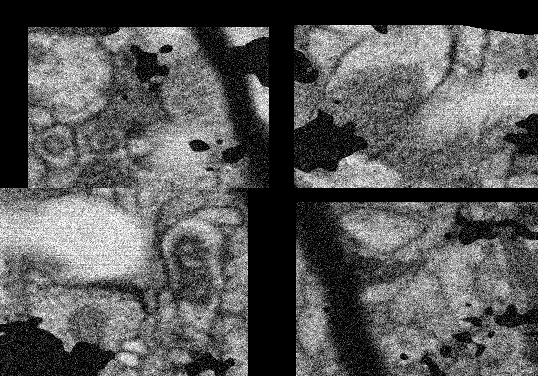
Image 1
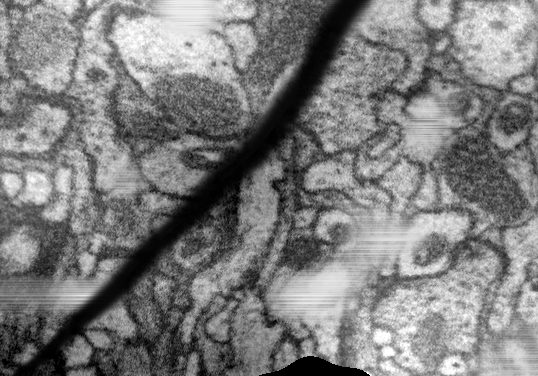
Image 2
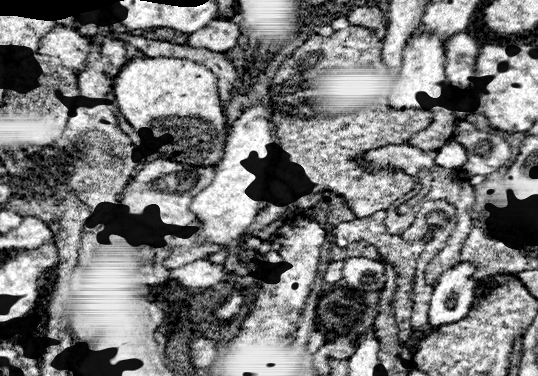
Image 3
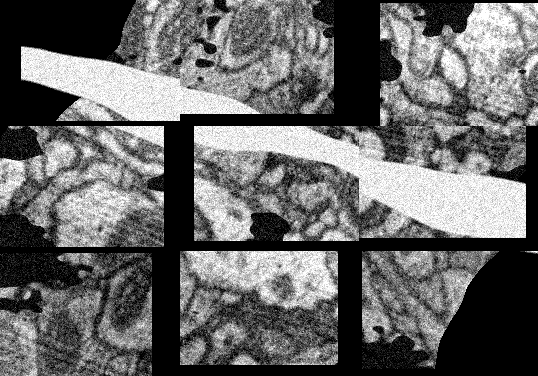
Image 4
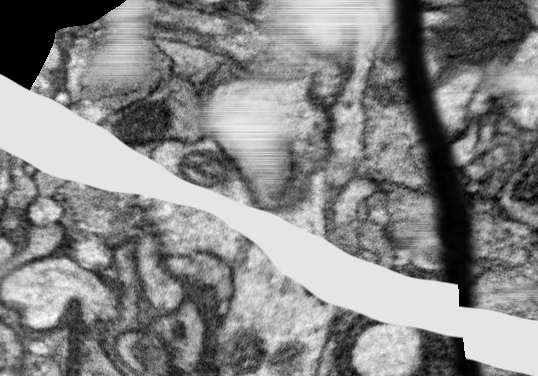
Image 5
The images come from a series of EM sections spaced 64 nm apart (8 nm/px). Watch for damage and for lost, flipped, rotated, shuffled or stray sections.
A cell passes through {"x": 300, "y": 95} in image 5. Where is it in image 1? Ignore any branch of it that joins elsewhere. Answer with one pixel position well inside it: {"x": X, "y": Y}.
{"x": 382, "y": 76}

